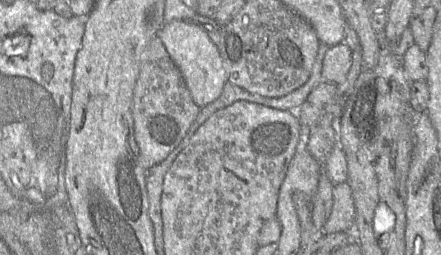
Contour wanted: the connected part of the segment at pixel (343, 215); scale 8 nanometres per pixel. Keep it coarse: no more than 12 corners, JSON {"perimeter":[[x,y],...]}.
{"perimeter":[[349,183],[334,185],[324,234],[354,228]]}

